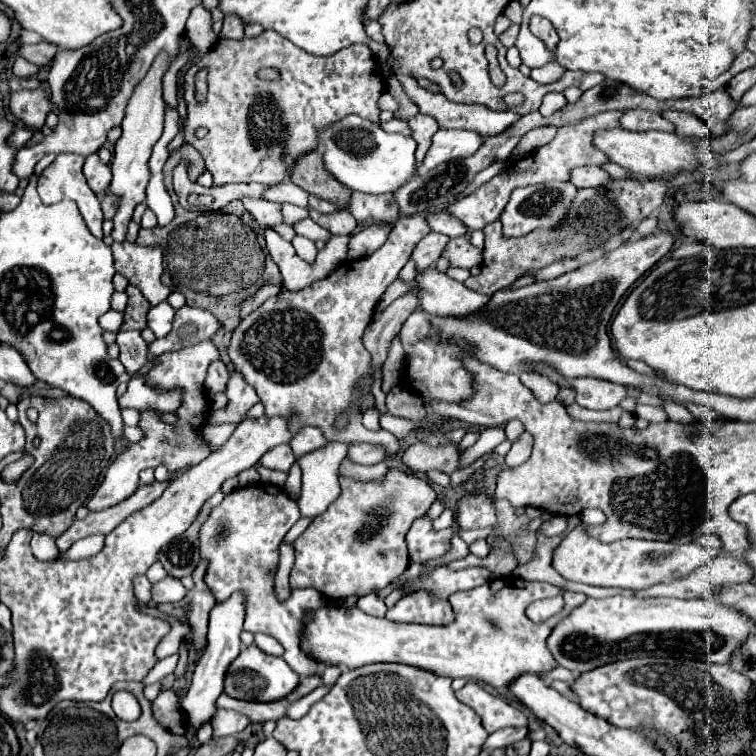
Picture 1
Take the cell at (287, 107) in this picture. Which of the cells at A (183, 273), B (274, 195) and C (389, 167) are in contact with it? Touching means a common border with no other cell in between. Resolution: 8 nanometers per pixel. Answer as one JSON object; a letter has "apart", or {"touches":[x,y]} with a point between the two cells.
{"A":{"touches":[199,152]},"B":{"touches":[277,183]},"C":{"touches":[341,119]}}

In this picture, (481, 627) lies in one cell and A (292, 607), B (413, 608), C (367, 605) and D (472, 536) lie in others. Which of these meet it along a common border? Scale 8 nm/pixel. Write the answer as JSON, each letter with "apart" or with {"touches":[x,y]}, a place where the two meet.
{"A":{"touches":[302,634]},"B":{"touches":[426,623]},"C":{"touches":[367,613]},"D":"apart"}

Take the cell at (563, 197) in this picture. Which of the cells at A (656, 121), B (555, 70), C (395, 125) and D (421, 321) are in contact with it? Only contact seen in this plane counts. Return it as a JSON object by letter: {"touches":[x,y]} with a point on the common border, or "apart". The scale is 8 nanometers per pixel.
{"A":"apart","B":"apart","C":"apart","D":"apart"}

